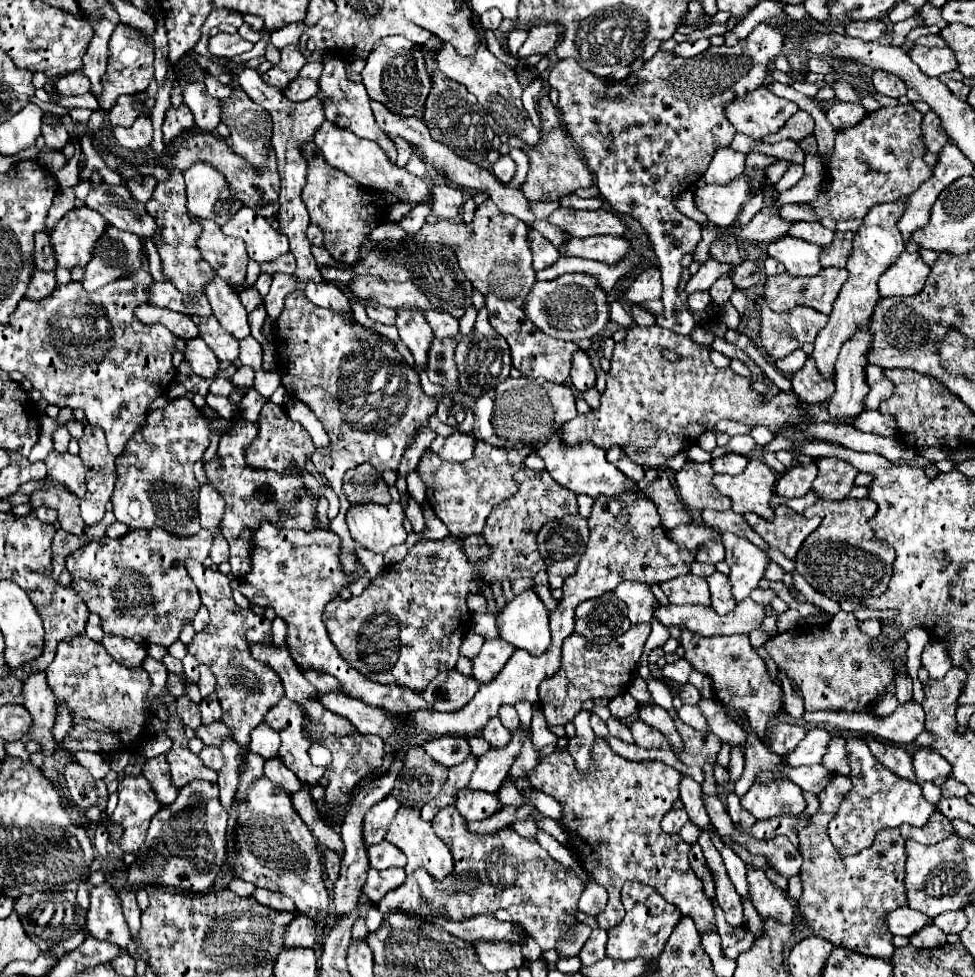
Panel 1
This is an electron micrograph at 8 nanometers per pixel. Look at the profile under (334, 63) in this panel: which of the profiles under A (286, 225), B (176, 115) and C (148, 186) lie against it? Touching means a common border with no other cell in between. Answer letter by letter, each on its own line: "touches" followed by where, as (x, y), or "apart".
A: touches (323, 103)
B: apart
C: apart

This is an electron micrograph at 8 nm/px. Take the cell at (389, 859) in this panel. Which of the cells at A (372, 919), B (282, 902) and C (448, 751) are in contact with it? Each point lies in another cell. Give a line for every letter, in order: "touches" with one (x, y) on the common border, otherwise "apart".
A: apart
B: apart
C: apart

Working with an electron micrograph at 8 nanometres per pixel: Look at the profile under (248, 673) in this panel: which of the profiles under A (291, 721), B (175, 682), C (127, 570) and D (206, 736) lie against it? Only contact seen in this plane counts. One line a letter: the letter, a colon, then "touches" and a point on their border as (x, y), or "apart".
A: touches (272, 706)
B: apart
C: touches (186, 561)
D: touches (227, 728)

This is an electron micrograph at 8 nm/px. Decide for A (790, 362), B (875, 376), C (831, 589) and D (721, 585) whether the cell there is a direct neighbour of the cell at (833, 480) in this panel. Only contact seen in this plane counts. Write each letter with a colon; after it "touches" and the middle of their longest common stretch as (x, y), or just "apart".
A: apart
B: apart
C: touches (833, 499)
D: apart

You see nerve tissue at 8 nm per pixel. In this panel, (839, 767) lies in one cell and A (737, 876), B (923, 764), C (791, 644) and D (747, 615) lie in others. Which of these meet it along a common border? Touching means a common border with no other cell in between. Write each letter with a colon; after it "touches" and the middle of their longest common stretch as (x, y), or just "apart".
A: apart
B: apart
C: apart
D: apart

